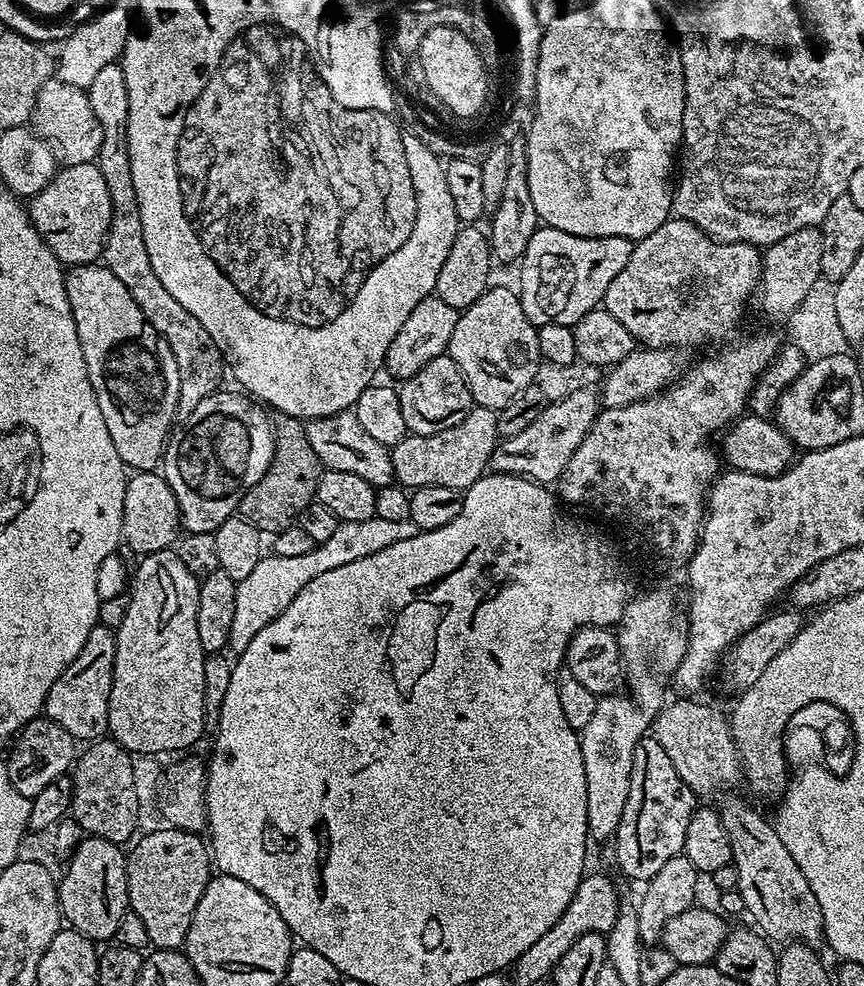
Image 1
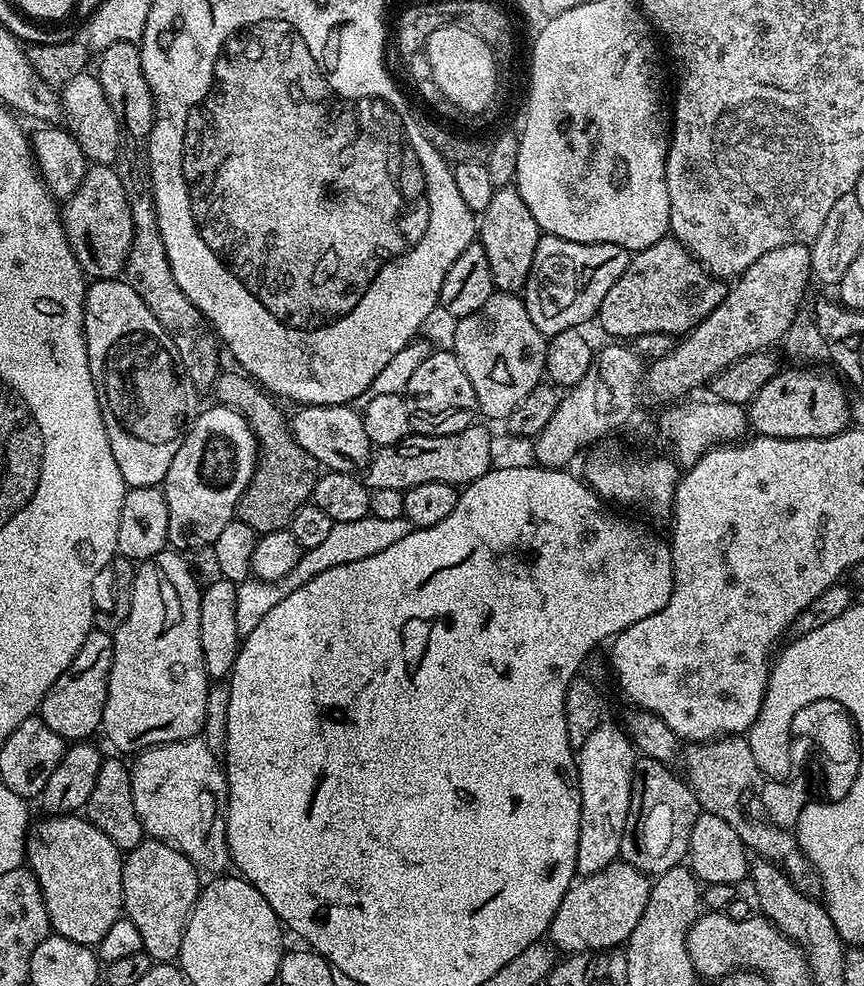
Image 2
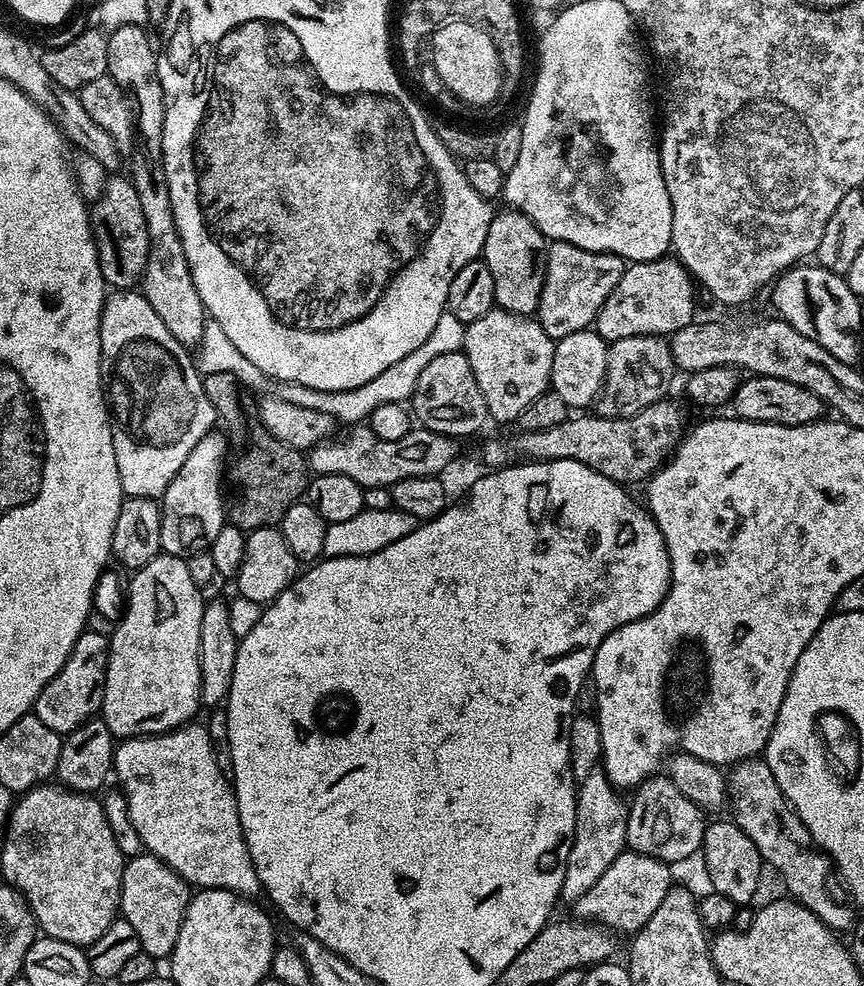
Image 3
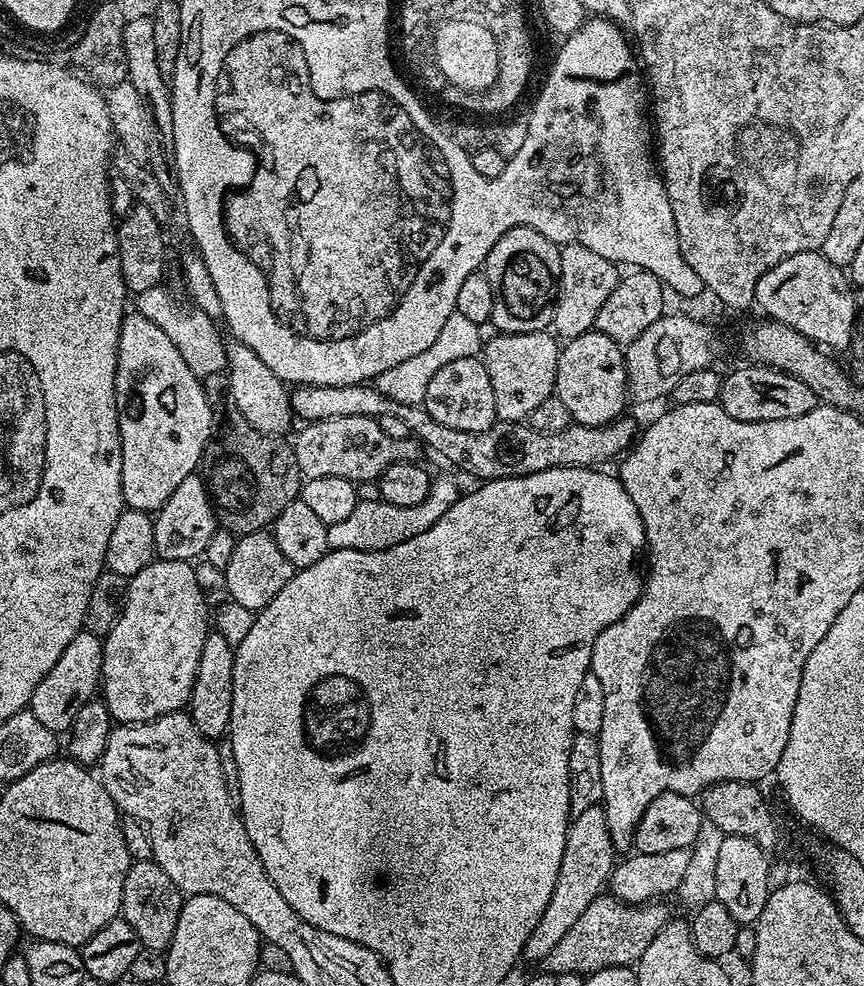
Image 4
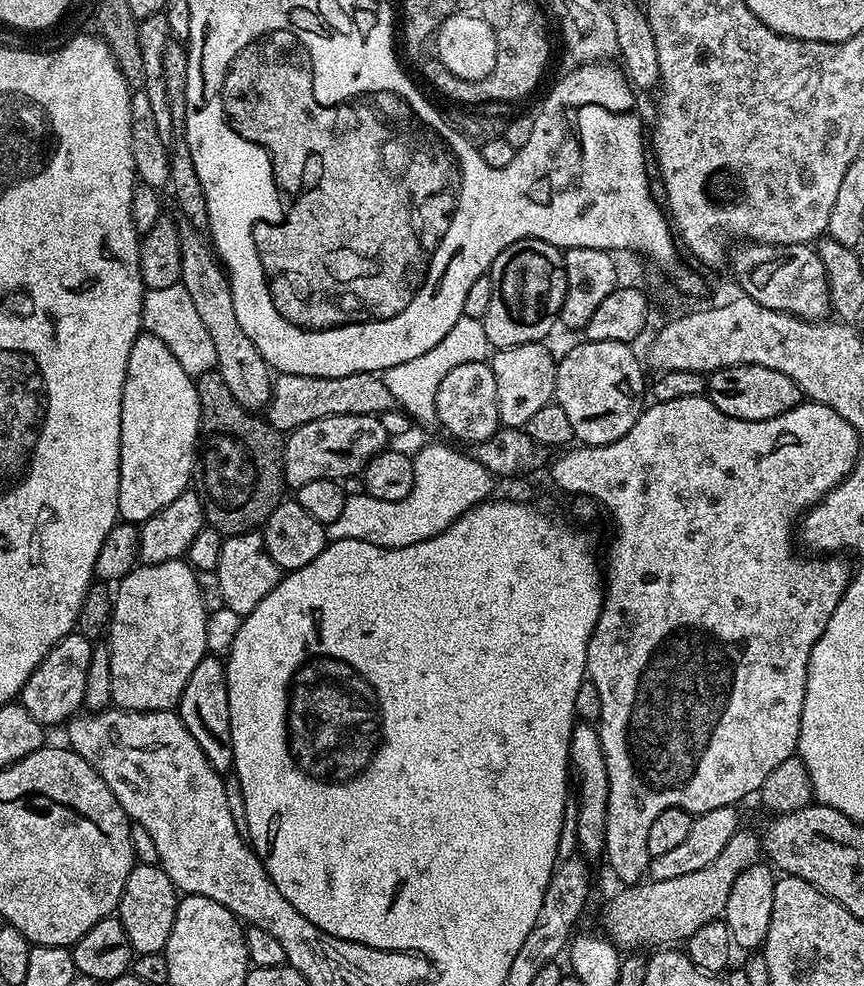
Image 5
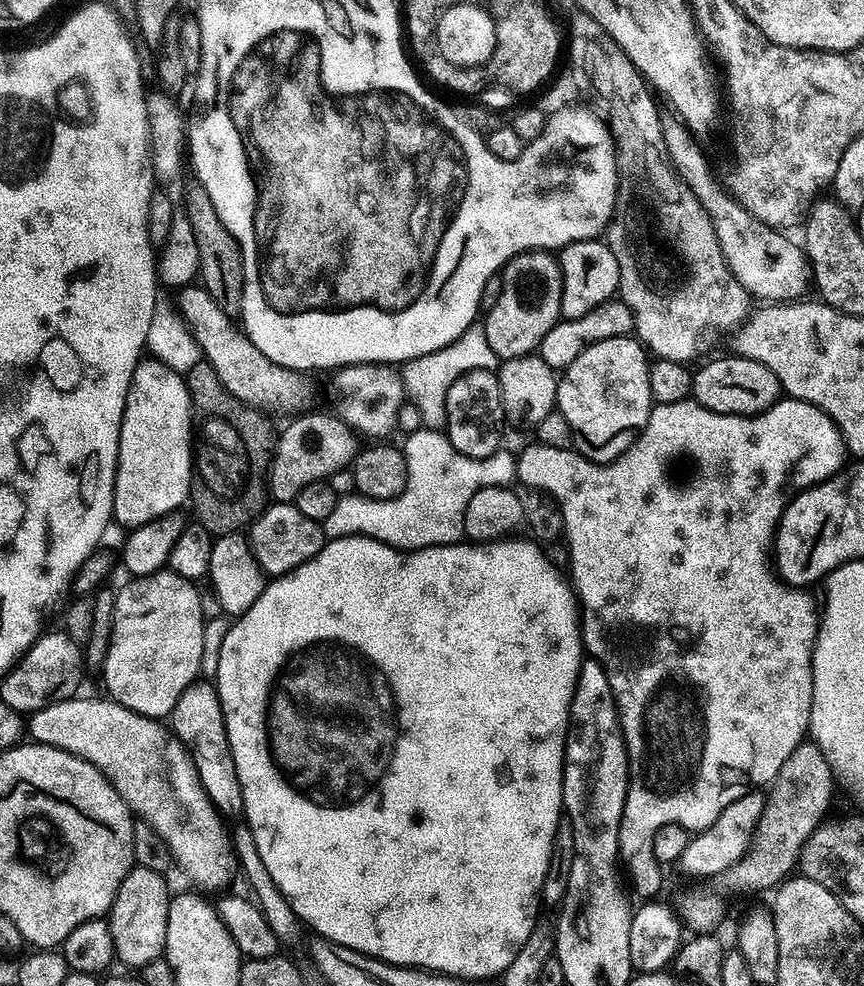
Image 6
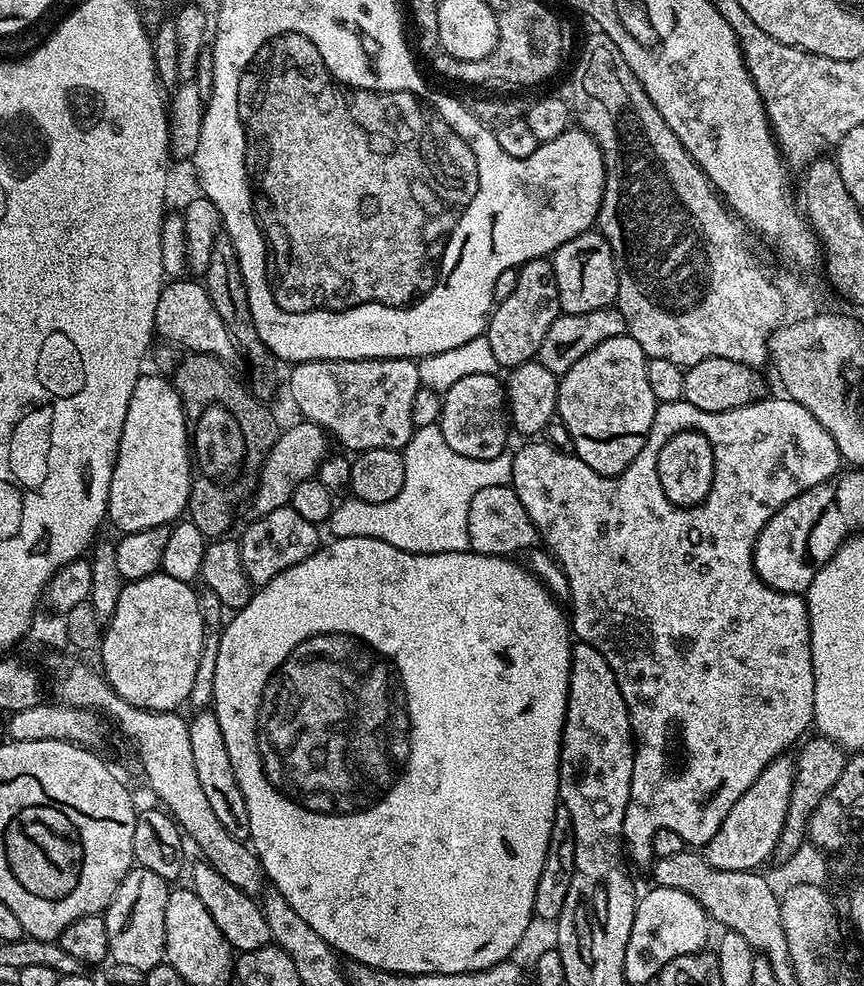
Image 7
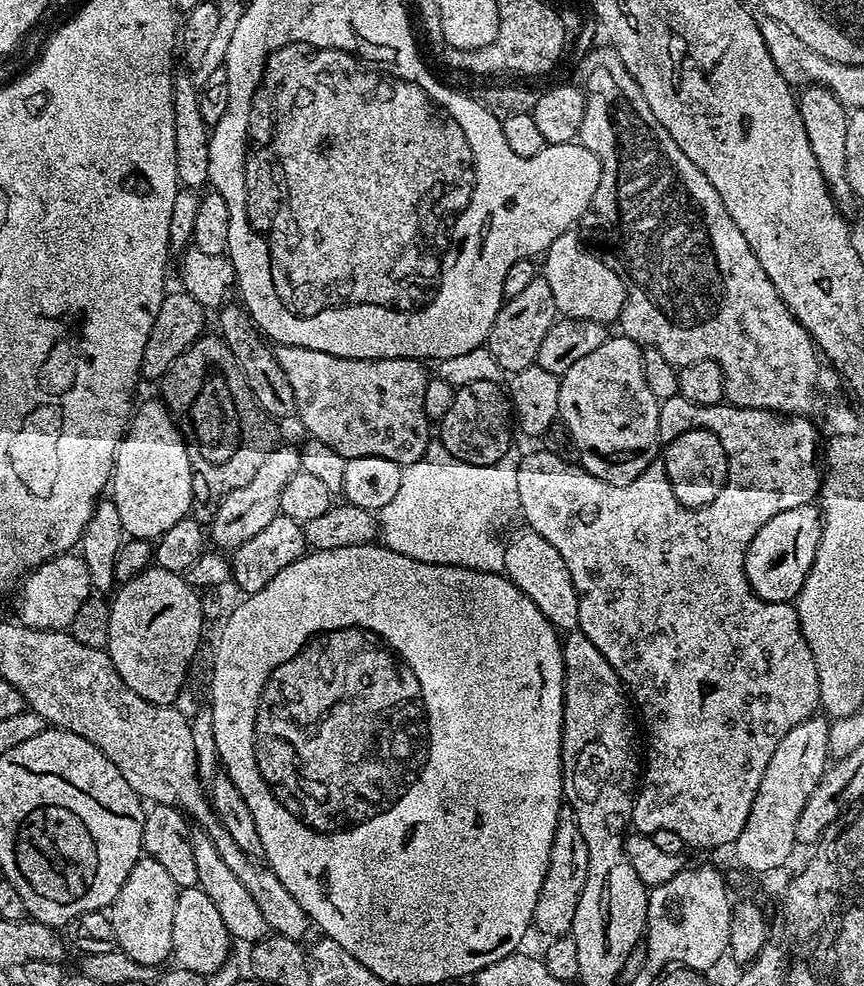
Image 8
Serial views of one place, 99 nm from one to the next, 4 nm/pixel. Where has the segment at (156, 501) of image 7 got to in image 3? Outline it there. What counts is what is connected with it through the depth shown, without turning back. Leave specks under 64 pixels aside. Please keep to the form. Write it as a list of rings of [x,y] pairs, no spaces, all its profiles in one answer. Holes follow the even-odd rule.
[[[116,290],[105,299],[100,319],[100,379],[113,419],[114,458],[118,462],[125,497],[163,497],[174,474],[182,470],[182,462],[190,458],[190,450],[202,442],[207,432],[213,431],[215,424],[212,423],[218,420],[218,409],[206,394],[189,349],[166,330],[162,318],[154,314],[154,306],[146,302],[143,291]]]

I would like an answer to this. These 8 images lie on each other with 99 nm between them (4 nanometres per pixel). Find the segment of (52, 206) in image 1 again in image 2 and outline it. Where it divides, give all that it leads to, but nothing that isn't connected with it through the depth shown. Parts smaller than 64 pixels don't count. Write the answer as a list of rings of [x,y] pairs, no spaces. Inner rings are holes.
[[[92,164],[76,193],[62,204],[64,233],[74,258],[92,280],[115,280],[126,266],[134,238],[134,218],[126,198],[126,186],[118,178],[115,167]]]

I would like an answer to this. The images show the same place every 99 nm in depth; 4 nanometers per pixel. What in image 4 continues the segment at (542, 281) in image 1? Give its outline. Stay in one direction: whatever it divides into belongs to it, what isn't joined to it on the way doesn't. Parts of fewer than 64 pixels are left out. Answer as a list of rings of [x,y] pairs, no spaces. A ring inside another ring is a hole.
[[[566,244],[561,247],[562,274],[560,284],[556,287],[556,305],[552,308],[551,327],[561,341],[567,342],[584,332],[593,331],[598,310],[602,310],[602,302],[610,298],[610,290],[620,280],[621,269],[611,260],[602,258],[602,254],[594,254],[594,250],[586,250],[581,244]]]

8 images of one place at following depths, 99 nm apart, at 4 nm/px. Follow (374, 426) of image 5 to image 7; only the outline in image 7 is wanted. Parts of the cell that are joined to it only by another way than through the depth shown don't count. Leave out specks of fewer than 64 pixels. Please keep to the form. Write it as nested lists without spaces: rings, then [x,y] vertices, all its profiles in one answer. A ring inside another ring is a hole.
[[[301,419],[293,428],[285,427],[268,451],[268,457],[260,468],[260,479],[256,481],[254,499],[251,501],[253,517],[270,514],[270,510],[287,508],[298,482],[306,482],[317,475],[320,464],[330,455],[330,437],[323,428],[311,420]]]

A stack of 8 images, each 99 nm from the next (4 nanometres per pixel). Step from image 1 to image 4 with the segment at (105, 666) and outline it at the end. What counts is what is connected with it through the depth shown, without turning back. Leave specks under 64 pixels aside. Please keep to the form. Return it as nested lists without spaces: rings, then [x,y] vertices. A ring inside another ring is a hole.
[[[81,630],[74,642],[70,642],[70,646],[62,650],[62,658],[54,662],[54,670],[50,670],[46,678],[38,682],[30,705],[34,718],[38,718],[38,722],[42,722],[46,730],[57,734],[67,733],[78,710],[82,710],[82,706],[86,706],[86,702],[97,695],[102,684],[103,661],[104,646],[101,637]]]

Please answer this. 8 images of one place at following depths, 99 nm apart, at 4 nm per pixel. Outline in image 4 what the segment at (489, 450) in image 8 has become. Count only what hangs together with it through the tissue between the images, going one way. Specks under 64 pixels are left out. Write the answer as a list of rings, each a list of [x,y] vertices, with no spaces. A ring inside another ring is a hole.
[[[471,356],[446,362],[446,366],[442,366],[434,378],[430,378],[422,407],[428,411],[430,418],[434,418],[434,422],[442,422],[442,426],[450,426],[450,430],[477,432],[497,423],[494,386],[490,386],[490,374],[486,374],[483,359]]]

